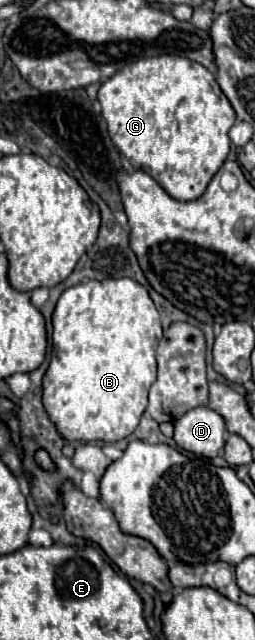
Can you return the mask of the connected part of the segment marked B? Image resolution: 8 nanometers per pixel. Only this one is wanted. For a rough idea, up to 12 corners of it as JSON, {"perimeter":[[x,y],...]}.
{"perimeter":[[147,289],[55,305],[43,407],[65,441],[135,431],[163,337]]}

